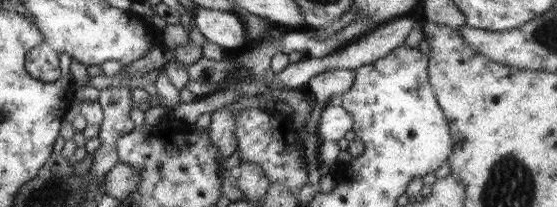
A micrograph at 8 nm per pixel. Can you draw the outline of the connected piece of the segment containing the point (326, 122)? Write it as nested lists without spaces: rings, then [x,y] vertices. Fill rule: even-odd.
[[[324,106],[317,108],[314,117],[318,121],[313,127],[319,141],[335,141],[344,137],[345,133],[353,127],[353,118],[341,106]]]

